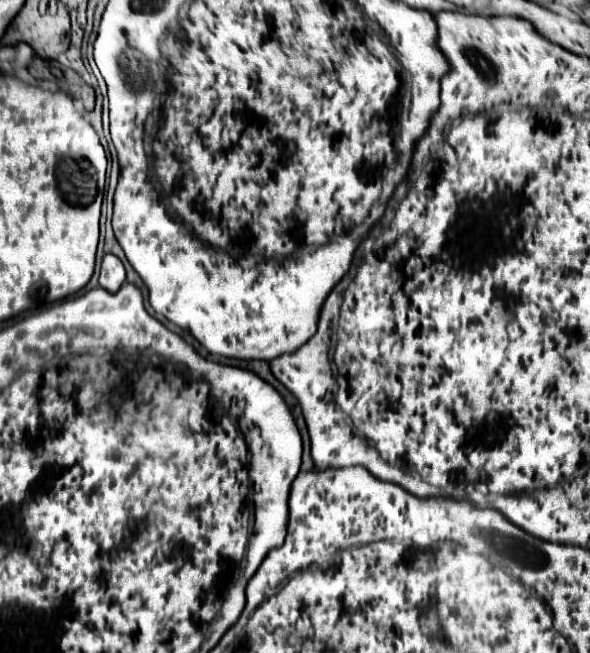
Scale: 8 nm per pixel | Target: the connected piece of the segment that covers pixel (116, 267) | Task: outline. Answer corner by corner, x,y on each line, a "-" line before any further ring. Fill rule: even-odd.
105,255
101,263
99,285
107,291
117,291
125,281
125,267
115,255

